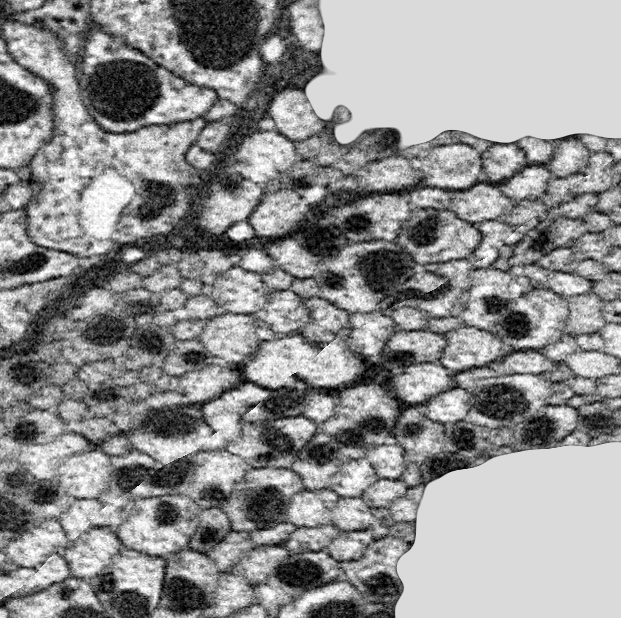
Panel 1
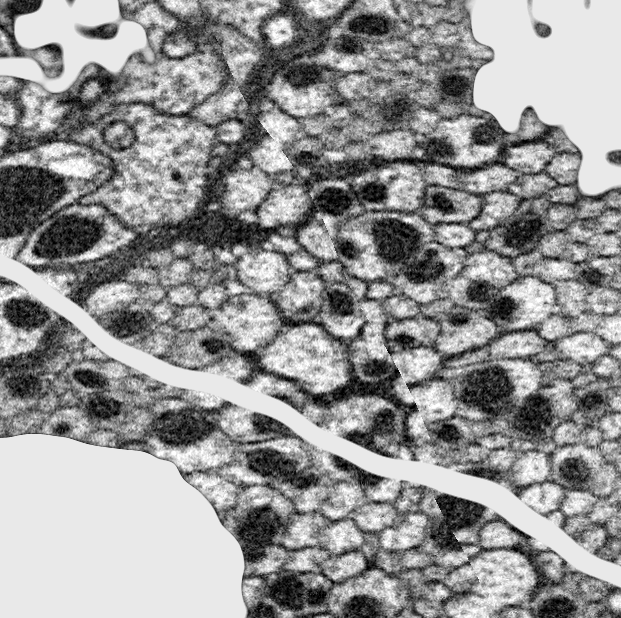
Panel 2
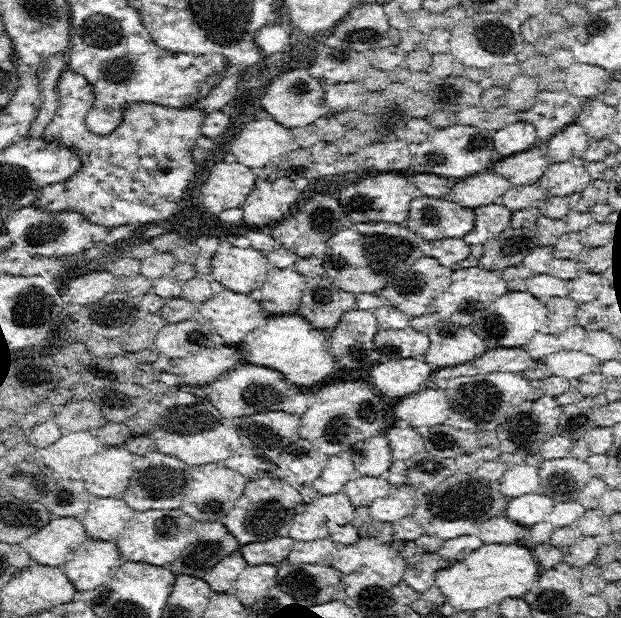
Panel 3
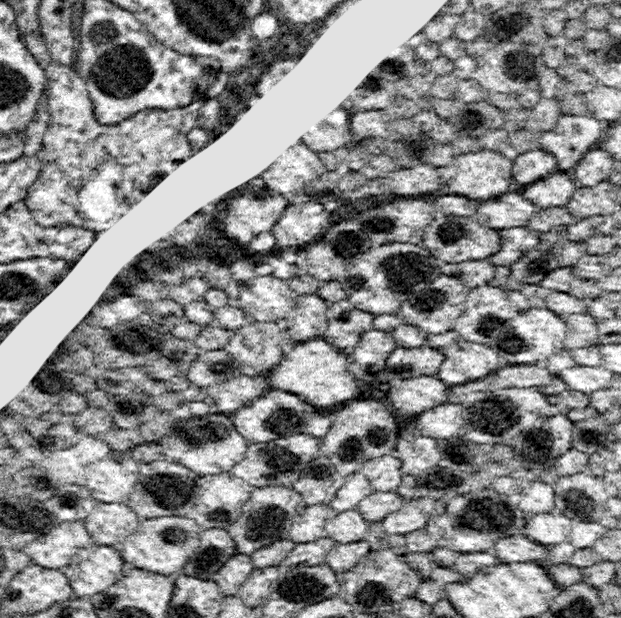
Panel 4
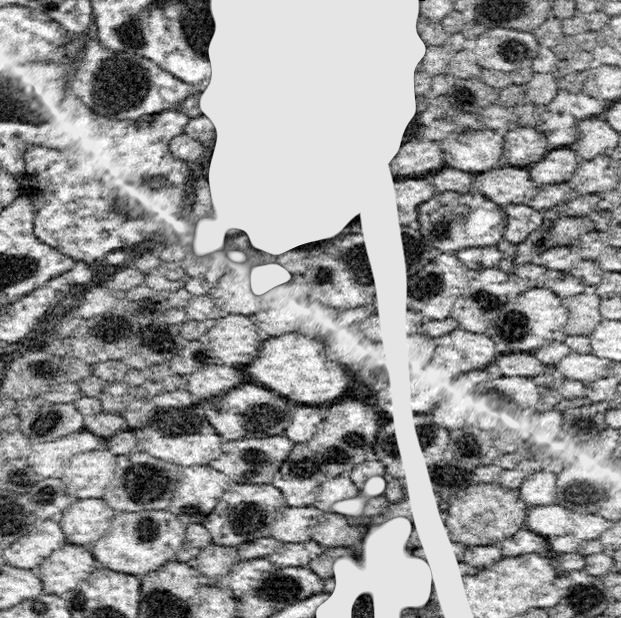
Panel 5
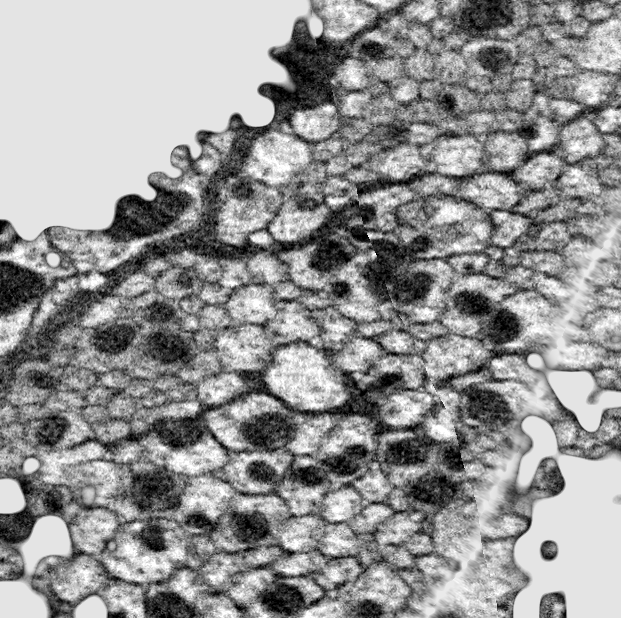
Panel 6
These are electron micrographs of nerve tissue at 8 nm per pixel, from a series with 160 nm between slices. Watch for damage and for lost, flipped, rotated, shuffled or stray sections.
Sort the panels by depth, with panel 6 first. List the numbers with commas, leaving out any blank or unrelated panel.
6, 5, 1, 4, 3, 2

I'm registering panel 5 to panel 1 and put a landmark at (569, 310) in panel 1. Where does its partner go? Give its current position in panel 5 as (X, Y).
(564, 311)

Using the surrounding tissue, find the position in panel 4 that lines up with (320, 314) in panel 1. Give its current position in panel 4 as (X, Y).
(344, 319)

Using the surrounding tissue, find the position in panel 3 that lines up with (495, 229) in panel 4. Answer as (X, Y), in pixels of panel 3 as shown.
(473, 207)

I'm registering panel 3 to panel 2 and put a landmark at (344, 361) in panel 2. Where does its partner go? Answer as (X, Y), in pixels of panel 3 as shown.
(328, 349)

